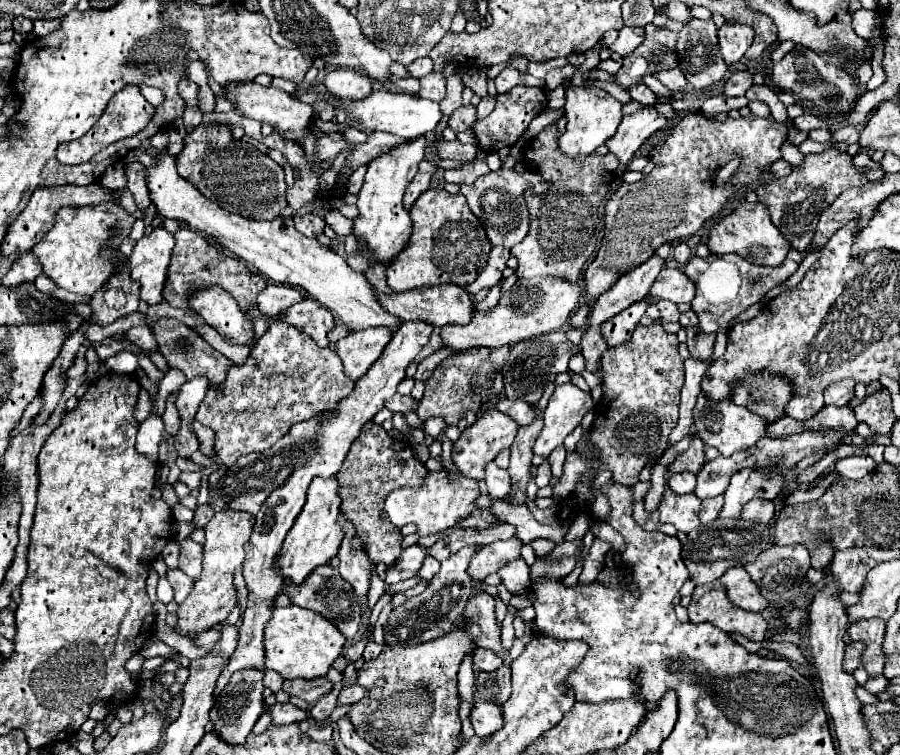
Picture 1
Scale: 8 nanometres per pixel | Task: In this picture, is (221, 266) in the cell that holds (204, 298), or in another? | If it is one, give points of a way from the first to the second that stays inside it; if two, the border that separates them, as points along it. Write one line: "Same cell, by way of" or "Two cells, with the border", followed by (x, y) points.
Two cells, with the border (193, 313), (189, 298), (191, 292), (197, 291), (199, 288), (218, 286), (235, 299), (246, 319), (253, 322)

